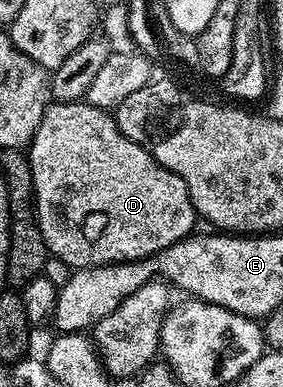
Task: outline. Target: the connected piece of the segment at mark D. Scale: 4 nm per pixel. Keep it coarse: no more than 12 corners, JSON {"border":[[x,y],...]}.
{"border":[[51,101],[28,147],[36,225],[72,268],[195,229],[180,176],[113,113]]}

